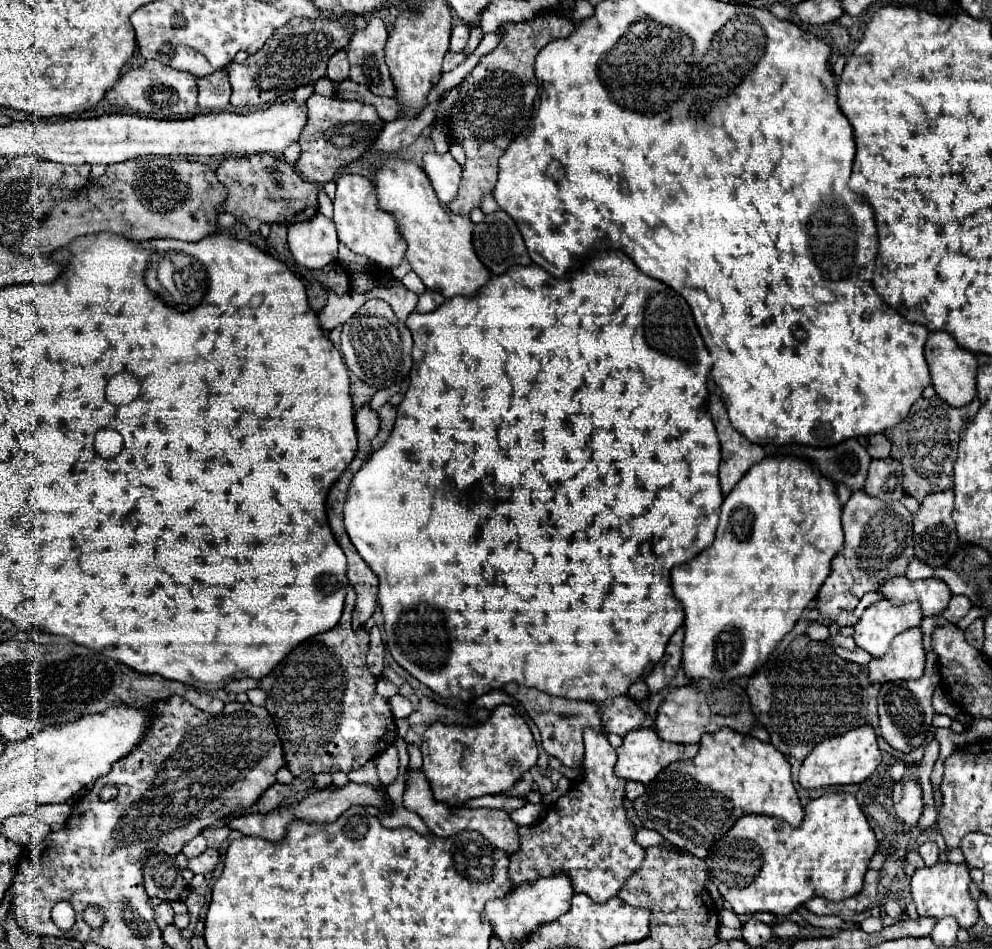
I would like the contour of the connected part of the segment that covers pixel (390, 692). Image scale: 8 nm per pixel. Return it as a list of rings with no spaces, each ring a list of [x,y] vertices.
[[[382,680],[377,682],[376,692],[380,696],[386,699],[390,699],[392,696],[398,694],[399,691],[398,691],[398,687],[389,680],[386,681]]]

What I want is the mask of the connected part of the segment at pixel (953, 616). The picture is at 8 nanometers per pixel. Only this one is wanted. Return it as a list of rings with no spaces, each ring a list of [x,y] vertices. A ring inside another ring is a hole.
[[[952,596],[948,610],[944,610],[944,618],[952,624],[956,624],[958,620],[962,620],[970,610],[970,600],[966,596]]]

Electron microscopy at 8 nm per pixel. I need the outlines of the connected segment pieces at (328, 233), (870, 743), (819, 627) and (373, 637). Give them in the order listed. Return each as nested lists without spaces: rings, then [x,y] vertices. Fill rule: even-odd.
[[[322,214],[288,226],[288,248],[304,268],[324,268],[338,254],[334,222]]]
[[[860,726],[858,730],[850,730],[838,738],[830,738],[820,742],[808,758],[804,758],[798,784],[802,788],[824,788],[824,786],[844,786],[844,784],[860,784],[868,780],[882,760],[880,748],[876,744],[876,732],[872,726]]]
[[[812,622],[812,624],[808,626],[806,634],[808,634],[812,640],[820,640],[820,642],[830,636],[830,634],[828,634],[828,628],[826,628],[824,624],[820,624],[820,622]]]
[[[378,626],[370,628],[370,650],[368,650],[368,670],[372,674],[382,676],[382,668],[384,668],[384,642],[380,636]]]

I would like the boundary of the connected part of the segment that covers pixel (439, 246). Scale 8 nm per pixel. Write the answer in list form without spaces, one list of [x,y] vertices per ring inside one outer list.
[[[400,158],[386,160],[380,168],[376,168],[374,186],[378,196],[378,208],[390,212],[396,218],[398,230],[408,244],[406,260],[428,290],[438,290],[446,298],[452,298],[470,296],[484,286],[484,282],[490,278],[490,272],[474,252],[470,240],[470,218],[450,214],[450,210],[440,204],[428,176],[416,162]]]

